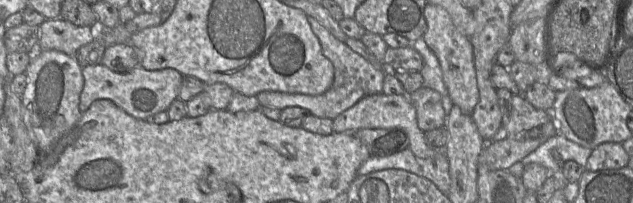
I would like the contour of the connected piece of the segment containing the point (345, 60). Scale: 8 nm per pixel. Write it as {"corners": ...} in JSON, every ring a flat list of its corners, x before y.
{"corners":[[307,16,313,33,319,39,323,55,330,60,334,67,334,79,331,87,320,95,289,94,278,91,262,91,256,97,262,107,278,108,301,107,319,118,335,119,339,114,352,107,360,99,383,93,385,72,375,68,365,58,354,52,344,42,336,39,315,18]]}

